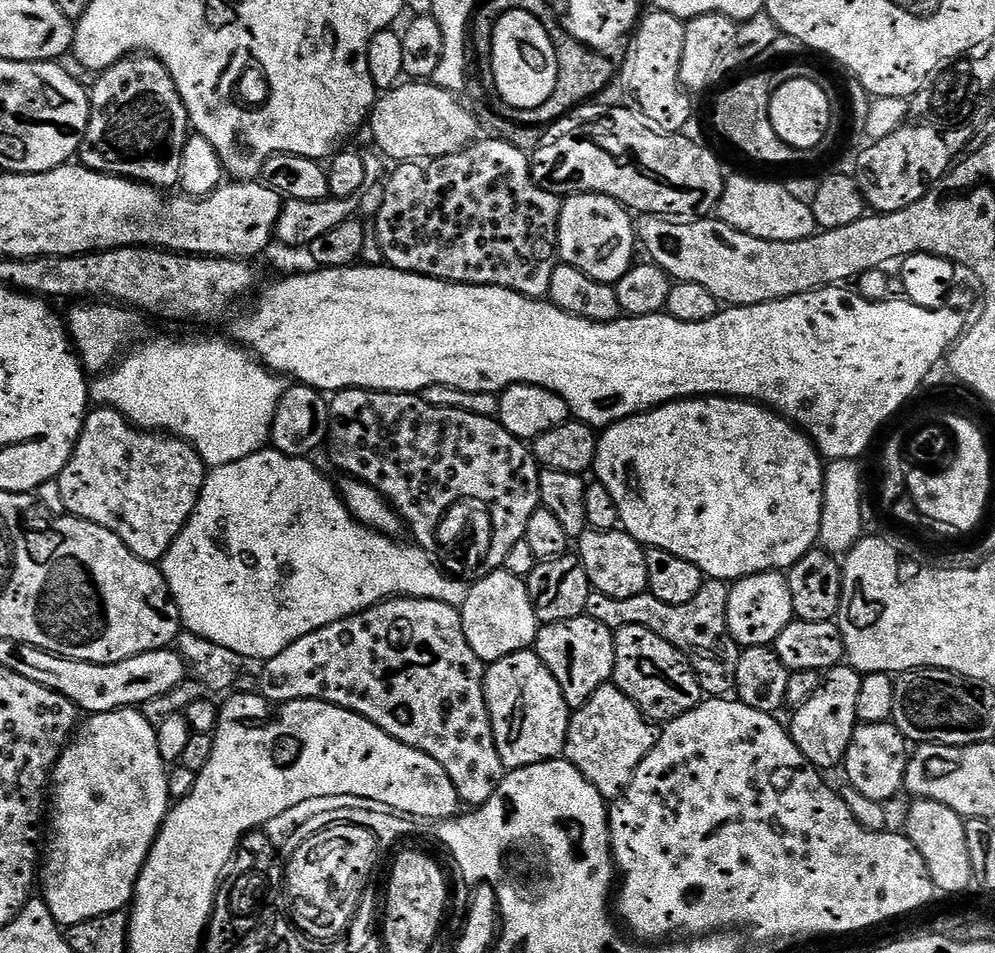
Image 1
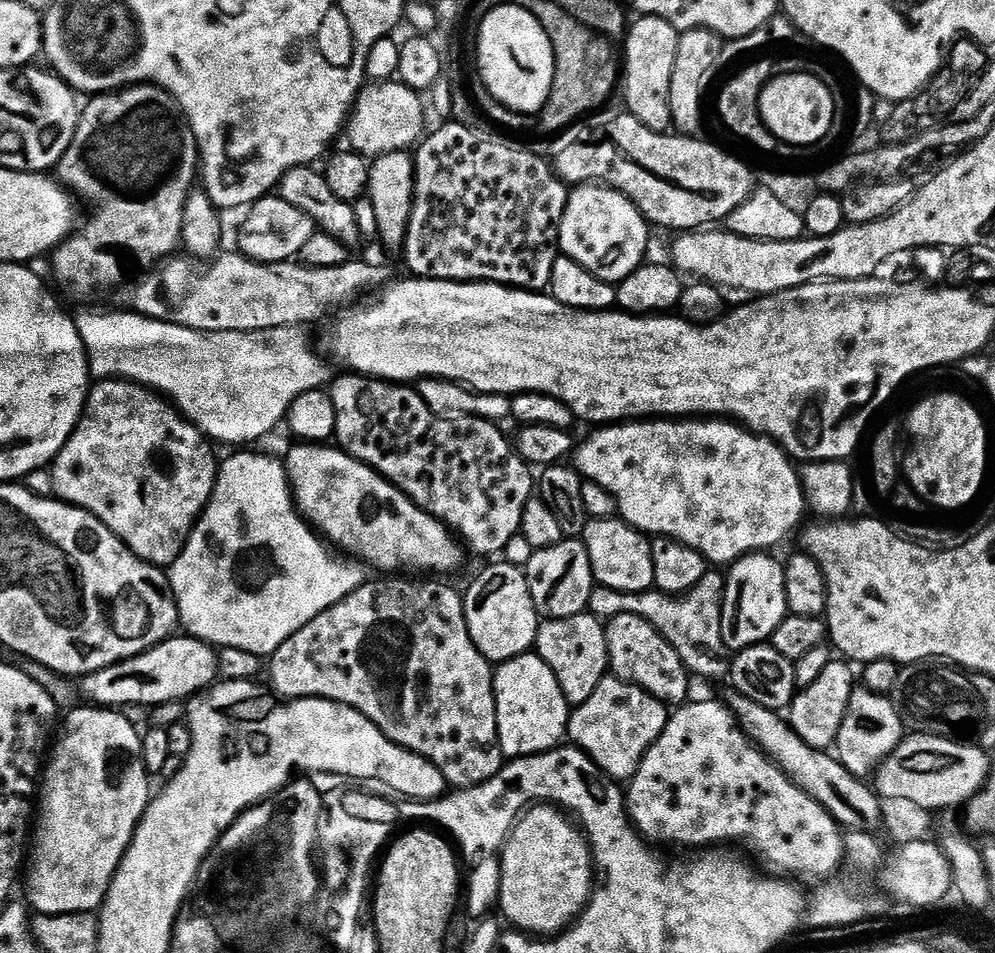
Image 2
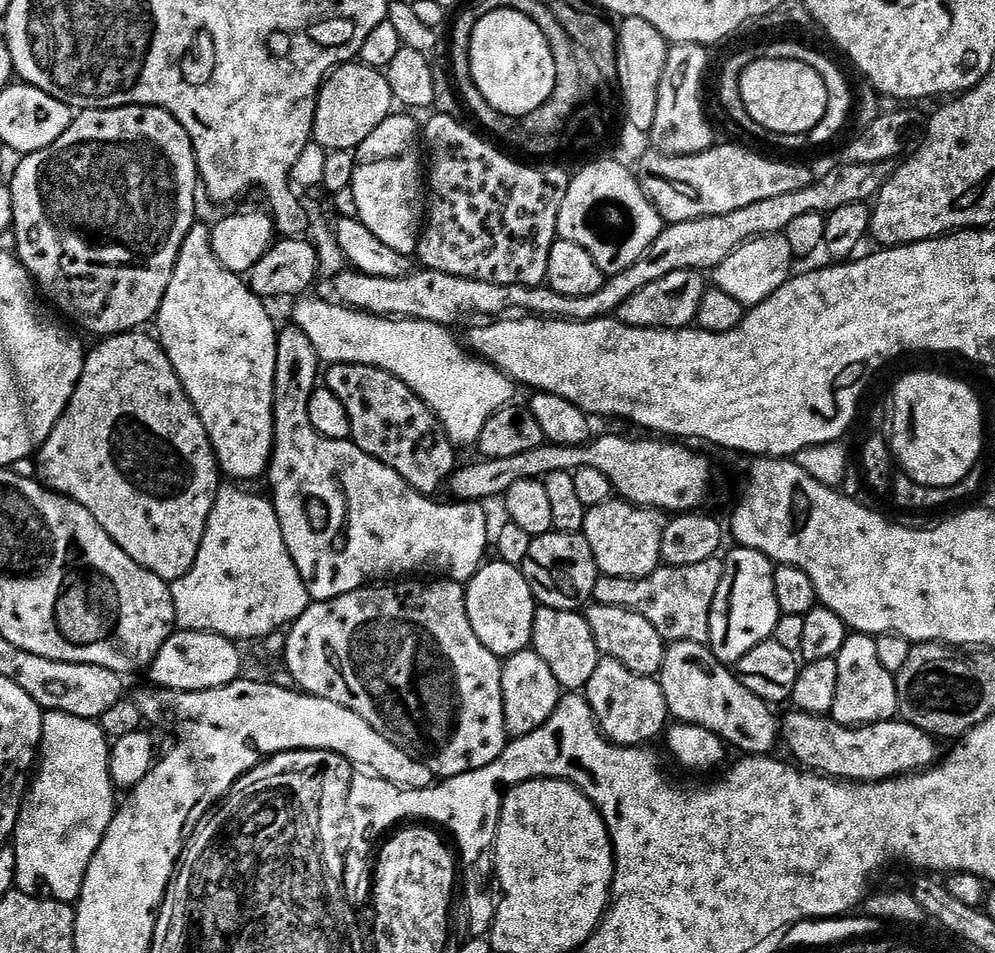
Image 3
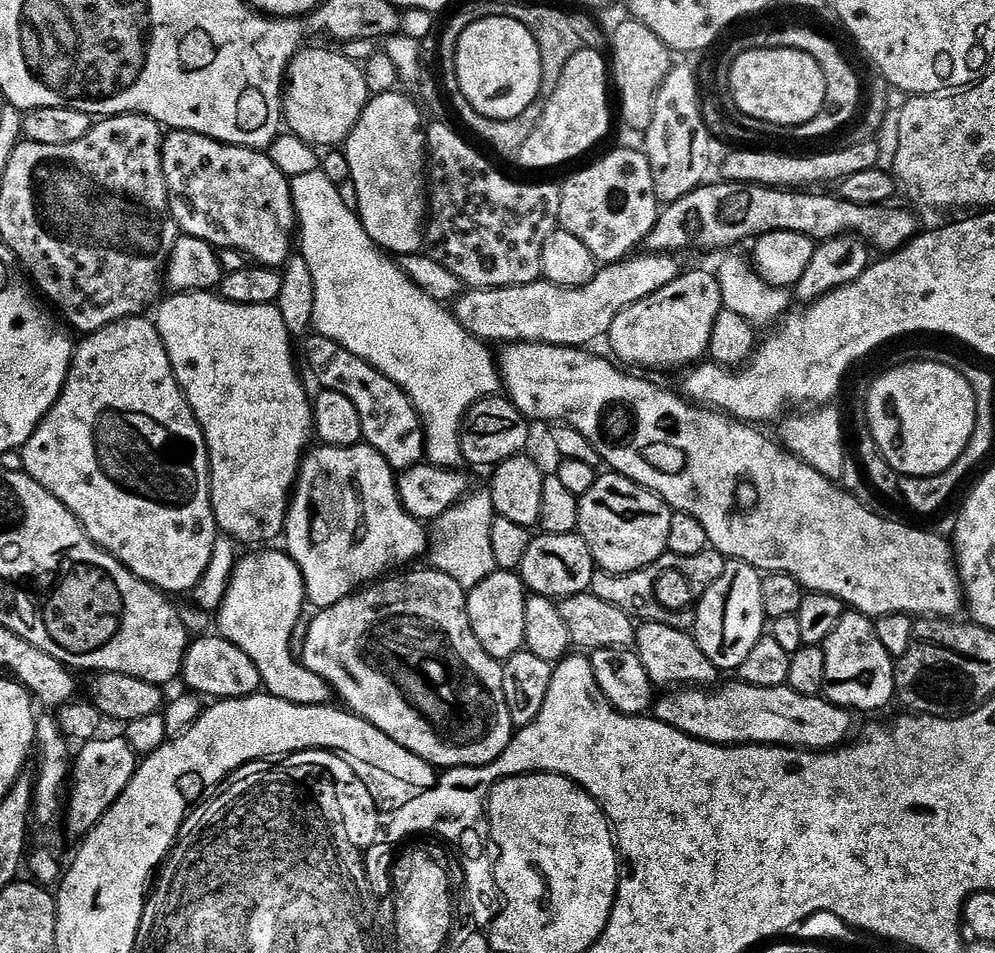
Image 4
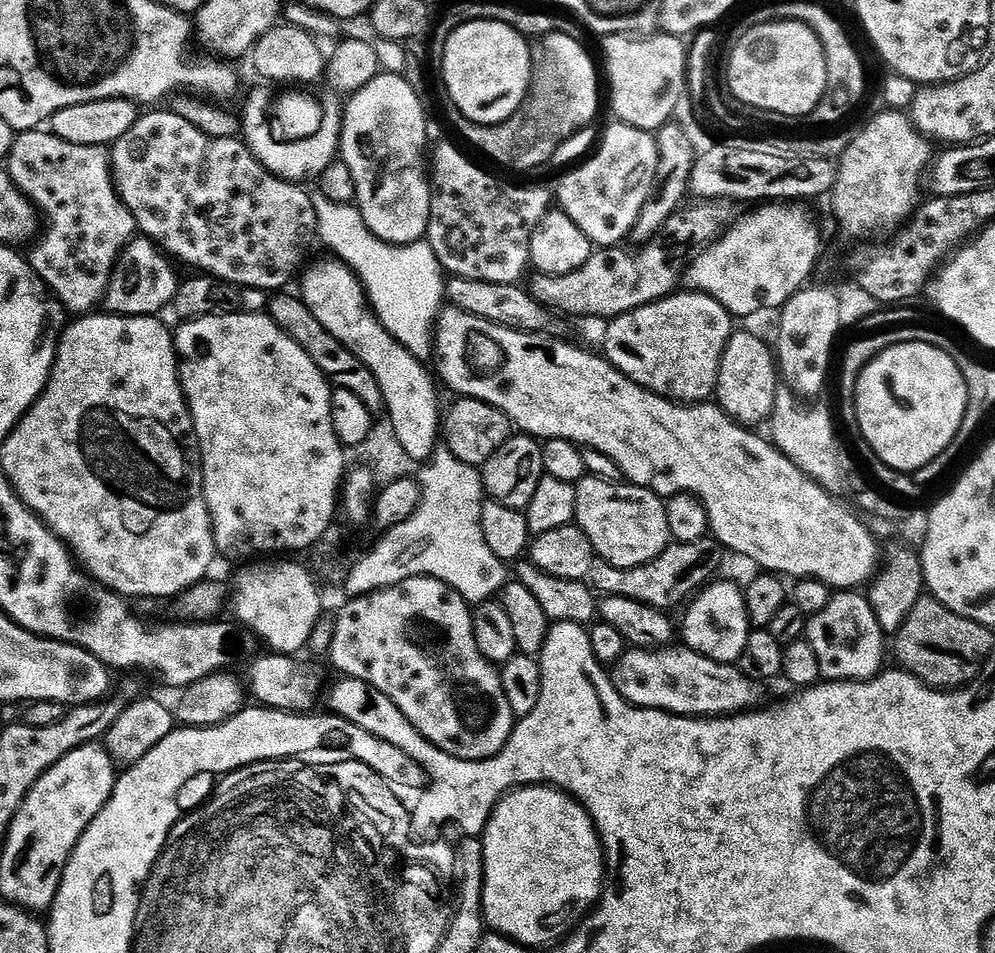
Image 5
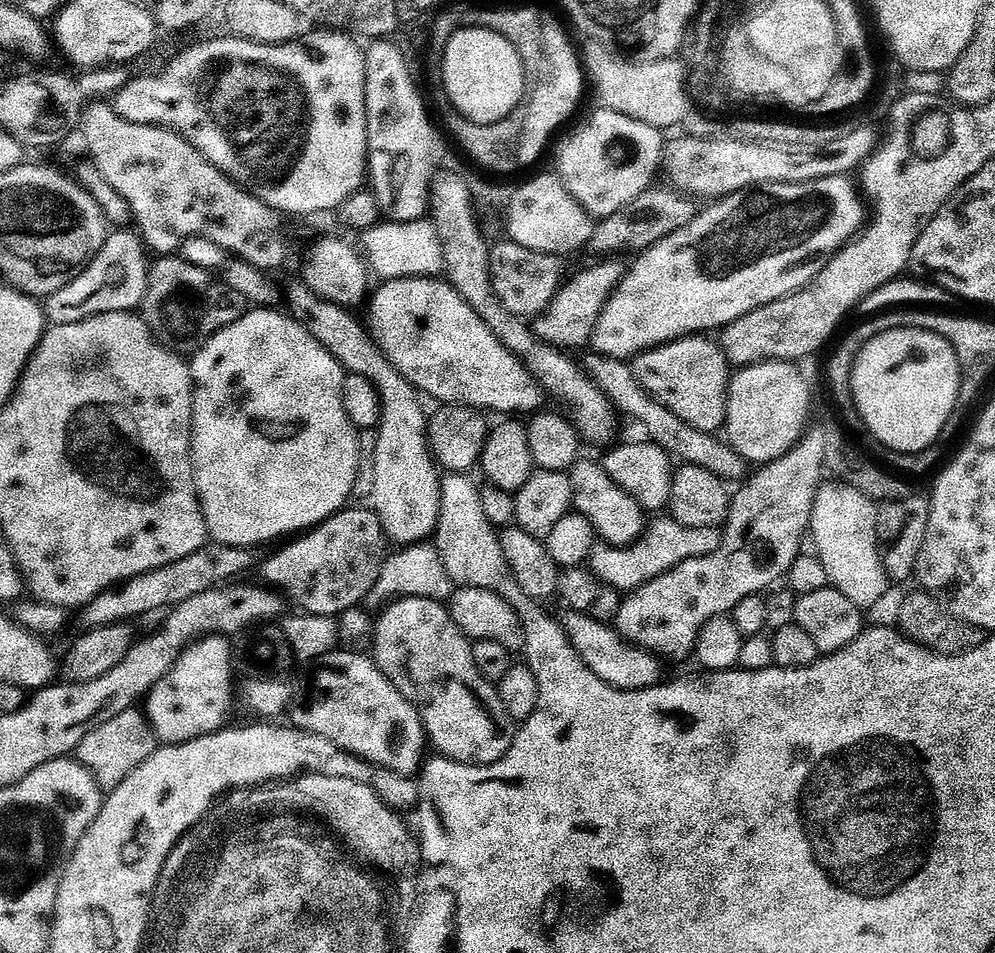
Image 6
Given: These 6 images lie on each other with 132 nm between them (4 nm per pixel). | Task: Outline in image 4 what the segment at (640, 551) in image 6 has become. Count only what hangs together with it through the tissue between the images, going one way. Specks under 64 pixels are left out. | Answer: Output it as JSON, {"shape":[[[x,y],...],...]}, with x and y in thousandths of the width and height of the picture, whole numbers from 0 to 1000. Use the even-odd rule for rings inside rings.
{"shape":[[[713,573],[706,577],[706,581],[696,583],[677,583],[668,581],[660,586],[653,594],[645,598],[637,598],[633,602],[617,602],[616,600],[600,599],[595,604],[595,616],[593,618],[596,625],[605,627],[605,632],[613,632],[613,636],[621,636],[626,642],[630,642],[636,648],[644,652],[660,651],[666,655],[682,656],[683,646],[671,634],[659,634],[659,616],[666,611],[670,604],[684,604],[687,613],[691,617],[707,619],[712,617],[726,602],[730,591],[730,586],[720,575]]]}

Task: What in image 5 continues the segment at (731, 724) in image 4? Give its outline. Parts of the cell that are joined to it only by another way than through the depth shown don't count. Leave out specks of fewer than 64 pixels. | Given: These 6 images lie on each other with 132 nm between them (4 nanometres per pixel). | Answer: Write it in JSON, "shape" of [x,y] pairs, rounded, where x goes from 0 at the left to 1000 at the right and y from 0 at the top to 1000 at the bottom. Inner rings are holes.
{"shape":[[[690,678],[632,679],[614,702],[616,720],[638,743],[656,743],[678,751],[734,751],[755,744],[768,730],[767,717],[750,711],[740,697],[718,695]]]}

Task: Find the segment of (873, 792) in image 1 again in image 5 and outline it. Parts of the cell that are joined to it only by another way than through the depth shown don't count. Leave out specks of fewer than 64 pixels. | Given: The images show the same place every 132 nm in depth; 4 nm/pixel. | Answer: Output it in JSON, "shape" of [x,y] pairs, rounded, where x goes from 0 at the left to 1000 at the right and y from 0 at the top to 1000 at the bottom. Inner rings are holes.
{"shape":[[[841,620],[826,641],[812,647],[810,669],[818,678],[818,686],[822,686],[828,714],[872,714],[889,700],[890,665],[882,657],[882,648],[878,648],[871,624],[863,620]]]}

